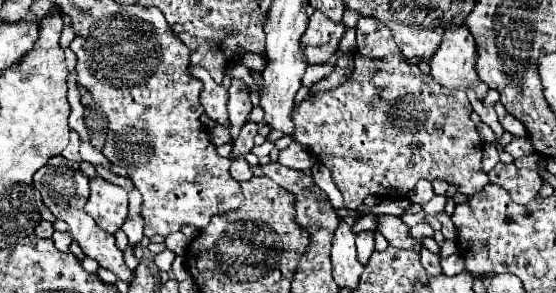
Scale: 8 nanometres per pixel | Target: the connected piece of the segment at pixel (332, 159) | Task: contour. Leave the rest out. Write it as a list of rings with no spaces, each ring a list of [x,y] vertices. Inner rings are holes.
[[[360,17],[358,27],[356,27],[354,71],[348,77],[348,81],[344,85],[340,85],[338,89],[334,89],[334,91],[320,91],[314,97],[308,97],[300,107],[294,109],[292,117],[294,117],[294,125],[296,125],[294,139],[298,143],[310,147],[314,157],[330,169],[332,181],[336,183],[336,187],[340,189],[340,193],[344,197],[344,207],[346,209],[358,209],[368,195],[378,195],[382,199],[402,197],[402,195],[410,193],[420,179],[428,179],[428,181],[444,179],[448,183],[456,183],[460,187],[458,193],[464,193],[464,195],[478,193],[484,185],[488,185],[488,175],[482,173],[482,163],[480,163],[480,159],[482,159],[482,141],[480,141],[480,137],[476,133],[476,125],[470,121],[470,113],[472,113],[472,105],[470,105],[470,101],[468,101],[468,97],[466,97],[466,93],[462,89],[444,89],[438,81],[432,79],[431,75],[422,74],[422,71],[418,69],[418,65],[408,63],[408,59],[400,55],[400,51],[398,51],[394,39],[392,39],[392,33],[390,33],[388,27],[384,27],[380,21],[376,21],[372,17]]]

